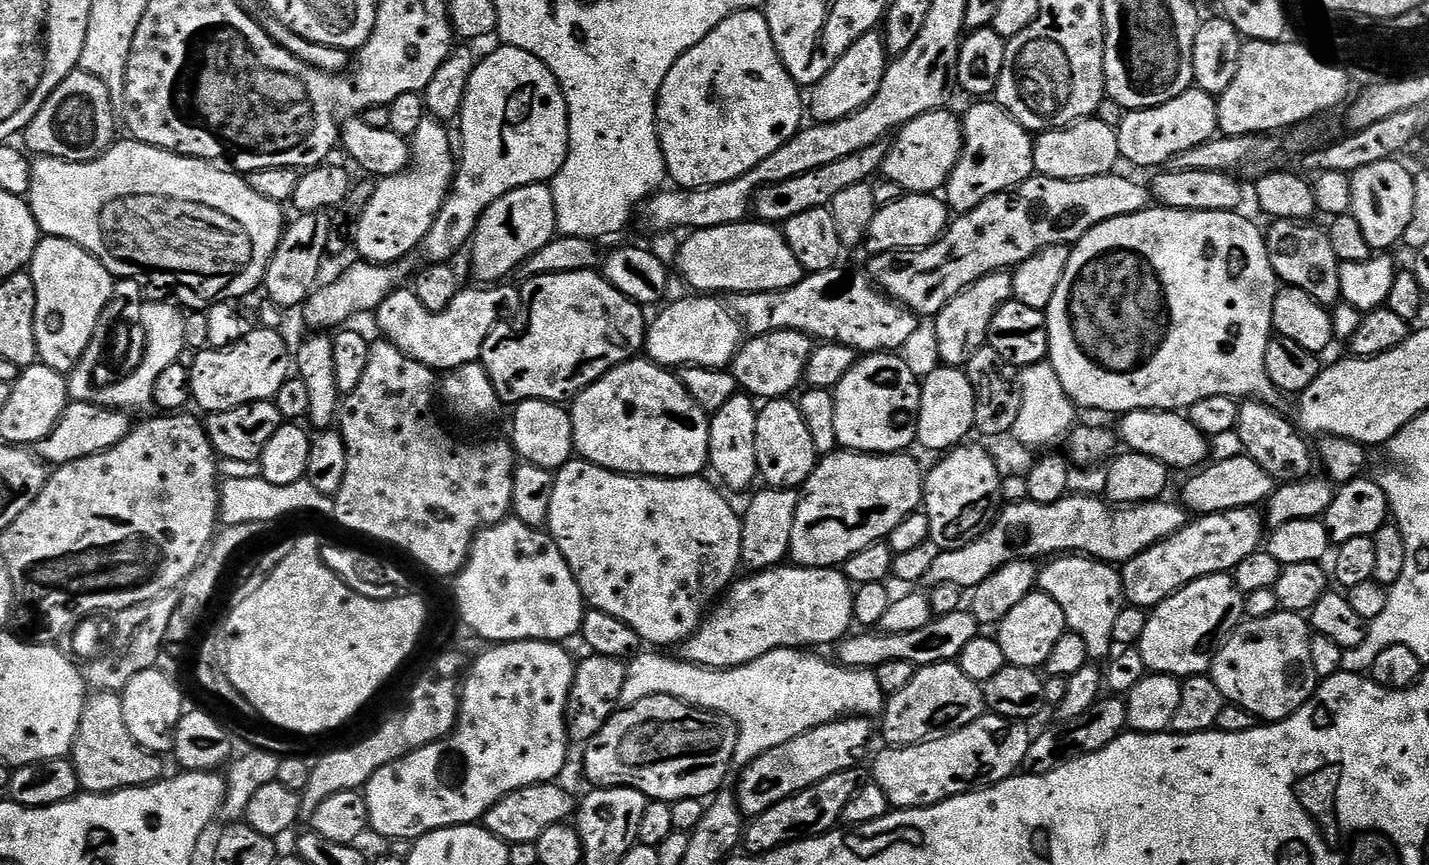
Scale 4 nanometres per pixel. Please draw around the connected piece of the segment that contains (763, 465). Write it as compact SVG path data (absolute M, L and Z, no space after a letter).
M792 398L769 400L756 414L756 461L758 476L769 488L799 489L816 469L818 454L814 450L814 438L810 438L810 429L806 427L806 418L802 418L799 403Z

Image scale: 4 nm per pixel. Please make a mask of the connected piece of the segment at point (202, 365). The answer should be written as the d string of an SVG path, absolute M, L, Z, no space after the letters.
M253 328L253 332L245 331L241 339L229 348L209 347L207 350L197 351L194 366L190 371L190 390L192 400L201 408L201 413L225 412L238 406L246 406L250 402L272 400L281 386L290 379L290 348L288 352L288 344L280 337L281 333L275 328Z

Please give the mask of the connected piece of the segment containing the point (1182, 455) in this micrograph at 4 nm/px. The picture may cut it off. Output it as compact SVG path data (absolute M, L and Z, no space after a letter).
M1138 410L1137 412L1123 413L1119 420L1118 436L1124 444L1123 447L1130 452L1158 458L1158 462L1165 464L1169 470L1176 470L1176 468L1192 468L1188 470L1194 470L1209 459L1209 437L1203 436L1194 427L1194 422L1190 422L1187 415L1181 414L1179 411Z

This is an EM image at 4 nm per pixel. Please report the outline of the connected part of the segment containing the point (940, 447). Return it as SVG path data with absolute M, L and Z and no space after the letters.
M936 366L936 369L929 374L928 377L923 377L920 385L920 409L918 410L918 422L916 423L916 439L919 447L929 448L930 451L936 452L935 454L944 454L949 450L965 443L969 439L968 435L973 435L976 423L974 422L974 386L970 386L970 378L967 371L960 366Z

